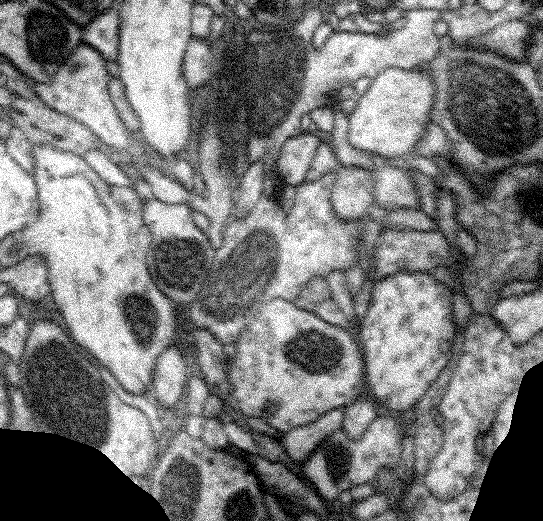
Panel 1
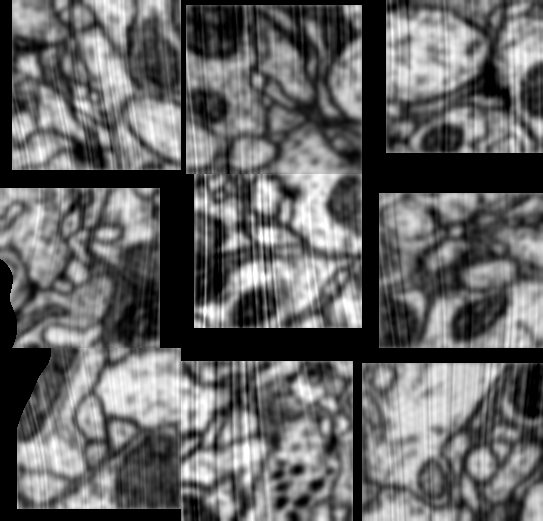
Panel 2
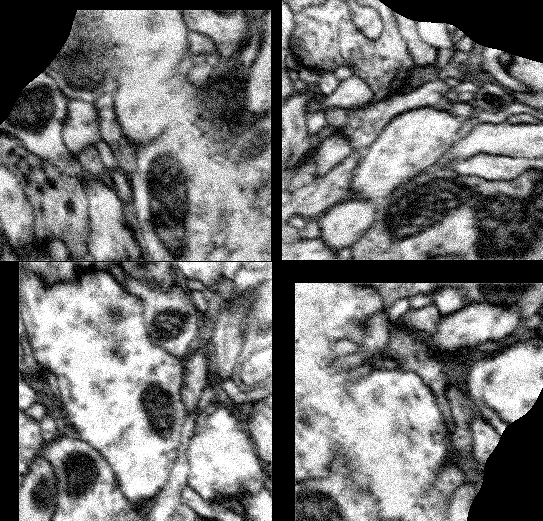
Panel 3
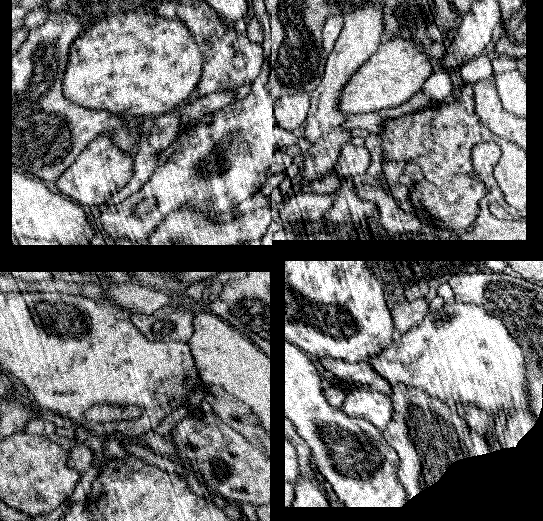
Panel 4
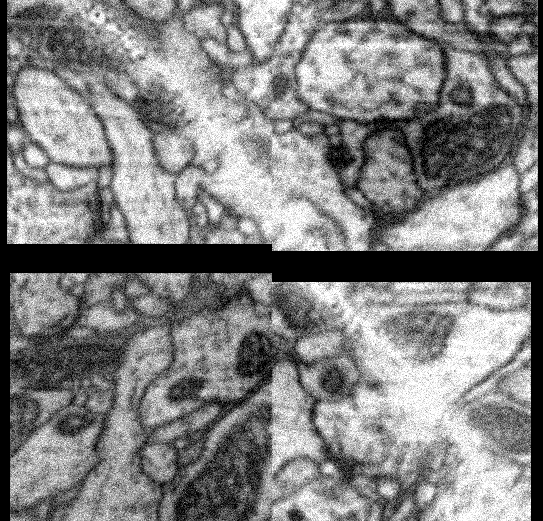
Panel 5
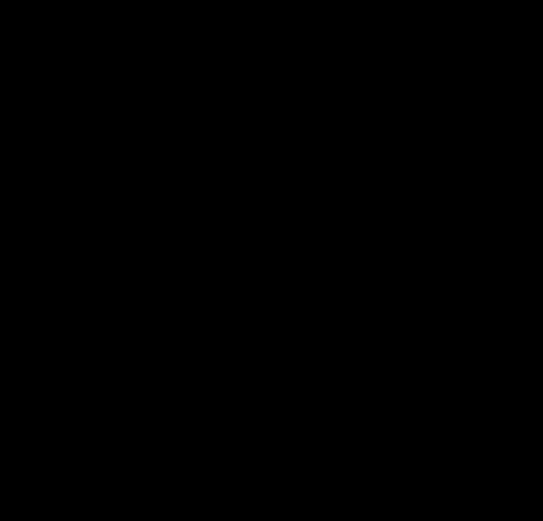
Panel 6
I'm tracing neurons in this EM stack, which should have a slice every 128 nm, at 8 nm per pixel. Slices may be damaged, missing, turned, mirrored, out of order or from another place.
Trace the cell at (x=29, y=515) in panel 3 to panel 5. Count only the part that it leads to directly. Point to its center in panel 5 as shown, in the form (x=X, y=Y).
(x=517, y=431)

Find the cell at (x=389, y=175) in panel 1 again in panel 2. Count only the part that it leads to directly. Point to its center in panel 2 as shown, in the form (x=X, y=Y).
(x=280, y=121)

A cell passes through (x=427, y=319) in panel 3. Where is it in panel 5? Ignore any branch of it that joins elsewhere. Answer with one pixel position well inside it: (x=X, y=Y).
(x=236, y=42)

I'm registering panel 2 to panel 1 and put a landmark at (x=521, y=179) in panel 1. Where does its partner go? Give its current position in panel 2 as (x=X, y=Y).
(x=202, y=47)

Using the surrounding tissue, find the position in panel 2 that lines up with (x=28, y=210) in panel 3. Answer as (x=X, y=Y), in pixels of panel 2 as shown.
(x=328, y=470)

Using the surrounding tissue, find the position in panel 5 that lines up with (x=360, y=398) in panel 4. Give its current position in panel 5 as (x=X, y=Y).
(x=175, y=454)

